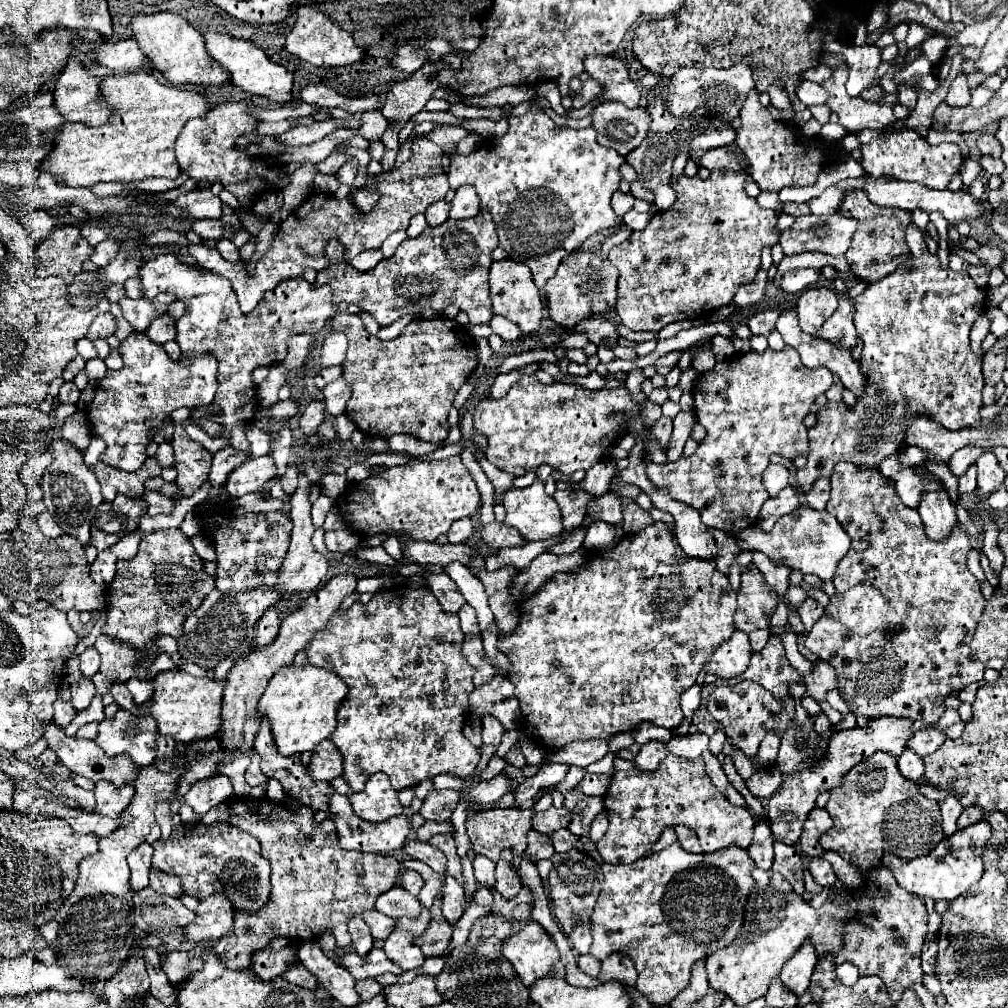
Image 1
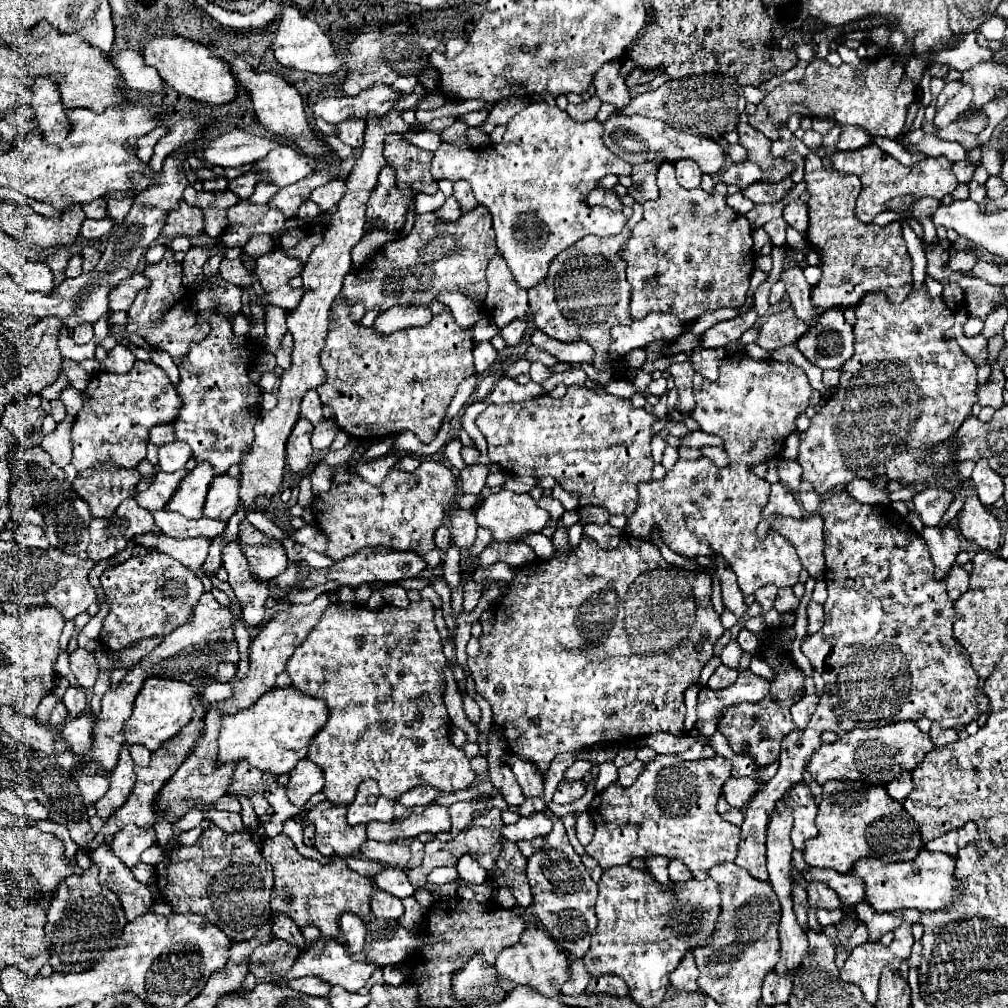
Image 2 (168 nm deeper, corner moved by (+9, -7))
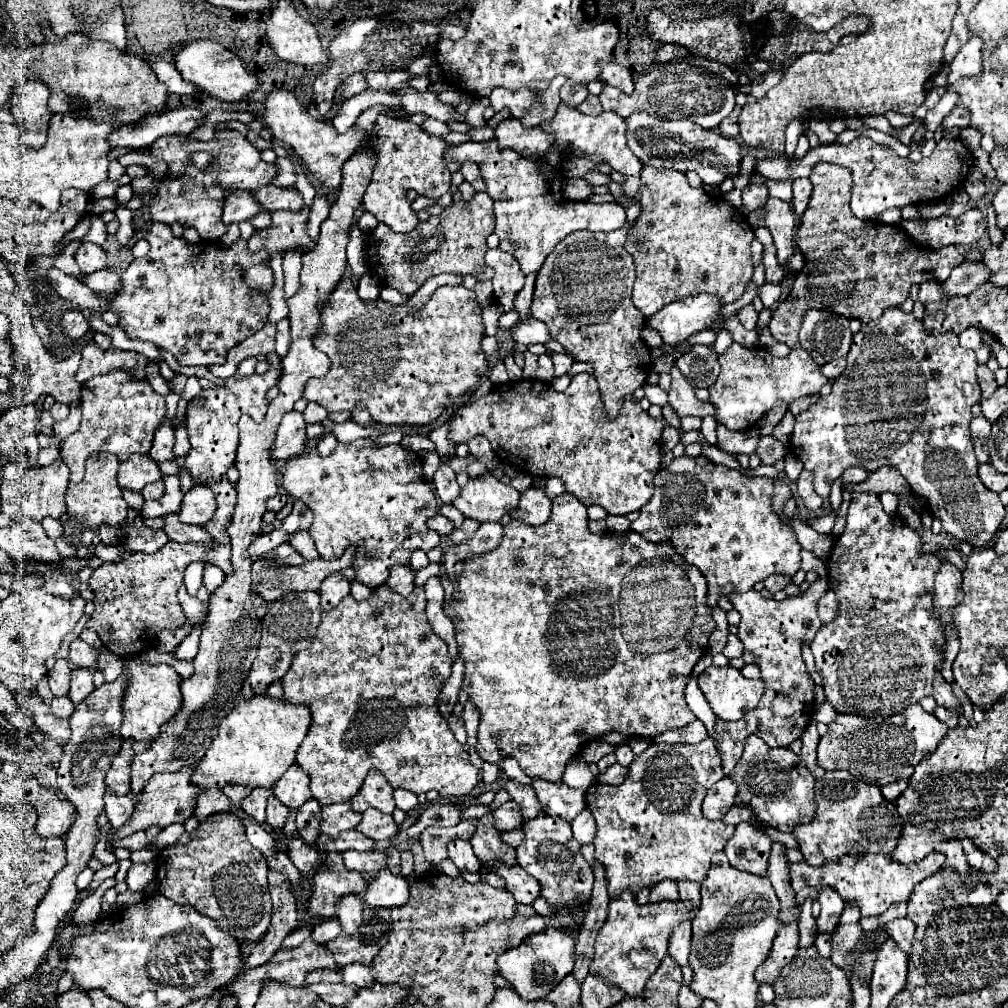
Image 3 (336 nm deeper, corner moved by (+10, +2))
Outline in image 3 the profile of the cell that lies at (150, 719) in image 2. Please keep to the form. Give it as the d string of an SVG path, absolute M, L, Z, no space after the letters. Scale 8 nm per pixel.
M139 656L125 660L123 664L125 676L127 676L127 688L121 700L123 710L123 724L121 724L121 738L131 740L155 740L159 728L175 716L175 712L181 708L181 692L179 684L181 678L175 672L175 668L167 664L147 664Z

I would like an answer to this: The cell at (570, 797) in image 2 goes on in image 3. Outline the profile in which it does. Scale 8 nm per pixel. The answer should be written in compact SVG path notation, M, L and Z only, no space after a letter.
M577 754L577 756L573 756L573 760L569 762L569 768L565 770L563 782L565 782L567 786L587 790L587 788L595 782L595 776L591 774L591 770L589 770L587 762Z

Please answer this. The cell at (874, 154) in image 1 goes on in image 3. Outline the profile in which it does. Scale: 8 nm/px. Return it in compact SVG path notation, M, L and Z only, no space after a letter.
M861 136L861 138L855 138L849 146L825 144L819 148L811 148L799 162L787 156L775 156L769 160L761 160L755 166L755 172L765 180L789 180L789 178L803 178L803 176L807 178L813 166L819 162L837 164L837 166L851 170L853 186L851 186L850 208L853 208L853 214L857 218L871 220L887 208L905 208L911 204L943 200L957 186L961 186L961 182L973 168L973 154L965 148L961 140L943 138L941 142L937 142L937 148L929 158L911 162L909 158L897 156L889 146L877 144L871 138Z

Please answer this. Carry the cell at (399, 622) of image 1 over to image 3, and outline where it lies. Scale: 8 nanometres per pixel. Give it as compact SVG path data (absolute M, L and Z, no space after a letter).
M383 584L381 588L375 588L373 594L363 600L363 602L357 602L353 596L345 596L337 608L329 610L329 612L323 612L321 616L321 624L317 628L317 636L315 640L311 642L309 648L305 648L301 654L297 654L293 658L293 664L289 668L289 672L281 678L281 684L283 684L283 702L289 702L289 704L305 704L309 706L311 710L311 728L309 728L309 734L307 738L303 740L303 744L299 746L299 752L297 752L297 766L309 776L309 788L311 788L311 796L321 804L321 806L329 806L329 804L335 804L335 802L345 802L345 800L351 800L367 772L371 768L375 770L381 770L385 774L385 778L389 780L389 784L393 788L403 788L403 790L409 790L409 792L415 792L415 794L421 794L421 792L429 792L429 790L437 790L443 798L465 798L471 794L471 790L475 788L475 784L479 782L479 770L469 762L469 754L463 750L463 746L455 740L453 732L449 730L447 726L447 720L441 718L439 710L437 710L437 696L441 692L441 686L445 684L445 680L451 676L451 666L455 662L455 658L449 656L447 652L447 644L445 640L441 640L429 626L429 620L425 616L425 606L427 606L427 600L425 600L425 590L423 588L415 588L409 596L399 596L397 592L393 592L387 584Z

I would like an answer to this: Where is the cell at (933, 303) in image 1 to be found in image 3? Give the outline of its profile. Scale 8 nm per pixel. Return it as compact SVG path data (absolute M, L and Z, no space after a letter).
M899 308L885 310L873 324L863 324L863 328L853 336L847 354L847 368L839 378L835 378L831 394L821 396L805 412L795 416L791 450L801 458L805 470L813 472L815 492L827 498L831 494L831 484L849 466L861 466L867 472L895 466L909 482L911 492L929 504L933 518L943 522L945 534L959 542L969 542L973 548L987 546L999 530L1005 508L999 496L989 492L977 476L979 462L973 452L969 430L973 420L971 408L981 400L975 370L975 352L961 348L957 334L945 332L929 336L913 314L905 314Z

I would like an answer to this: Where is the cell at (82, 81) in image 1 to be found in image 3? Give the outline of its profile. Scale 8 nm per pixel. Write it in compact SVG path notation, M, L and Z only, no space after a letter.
M23 82L11 96L11 112L21 128L19 142L29 148L41 148L47 140L51 112L47 110L49 90L41 82Z

